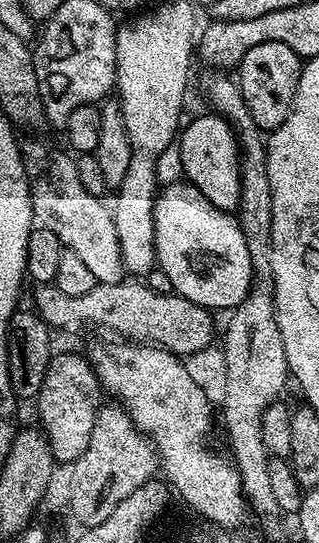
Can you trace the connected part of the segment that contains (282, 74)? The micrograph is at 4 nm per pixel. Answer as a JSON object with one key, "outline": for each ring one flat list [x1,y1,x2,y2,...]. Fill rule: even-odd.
{"outline":[[264,41,264,45,256,45,254,48,248,49,248,53,244,53,242,62,236,68,236,74,238,74,236,82,239,90,242,91,243,99,247,103,252,119,263,133,275,131,280,125,284,125,284,121,292,109,292,101,296,97,302,65,303,60,295,51,288,49,288,45,284,45,280,41]]}

